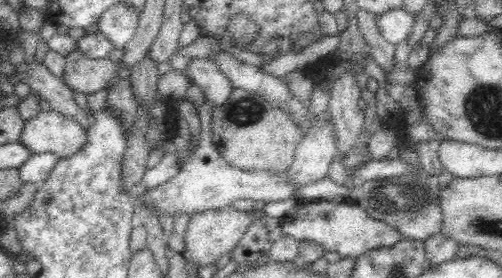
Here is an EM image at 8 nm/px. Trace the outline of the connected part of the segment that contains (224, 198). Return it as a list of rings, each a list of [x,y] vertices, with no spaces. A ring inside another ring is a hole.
[[[205,98],[199,107],[198,115],[201,123],[201,144],[193,152],[193,156],[184,164],[180,172],[168,182],[154,188],[147,188],[144,194],[139,195],[141,205],[158,219],[160,216],[170,216],[173,220],[177,215],[187,214],[191,218],[194,214],[208,210],[219,210],[233,207],[238,200],[263,200],[277,202],[294,197],[296,189],[284,182],[282,176],[267,172],[244,172],[230,166],[219,150],[214,147],[211,133],[211,118],[213,103]]]

